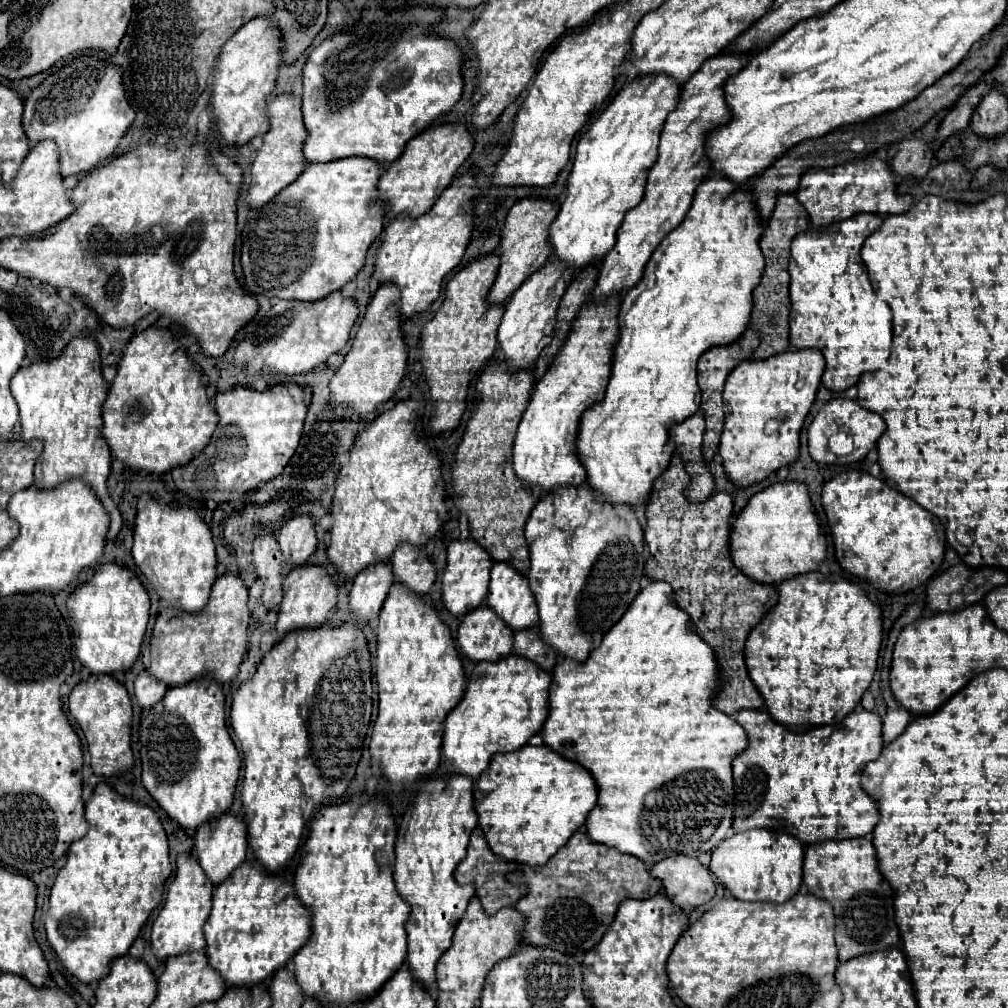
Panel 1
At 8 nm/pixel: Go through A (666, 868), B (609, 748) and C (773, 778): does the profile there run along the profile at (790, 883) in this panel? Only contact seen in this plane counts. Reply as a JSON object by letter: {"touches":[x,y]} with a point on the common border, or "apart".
{"A":{"touches":[713,875]},"B":{"touches":[721,841]},"C":{"touches":[776,829]}}

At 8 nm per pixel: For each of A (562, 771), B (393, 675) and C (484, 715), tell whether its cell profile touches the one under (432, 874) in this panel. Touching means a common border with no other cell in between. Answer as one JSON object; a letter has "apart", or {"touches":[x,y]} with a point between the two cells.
{"A":{"touches":[474,805]},"B":{"touches":[425,777]},"C":{"touches":[462,775]}}

